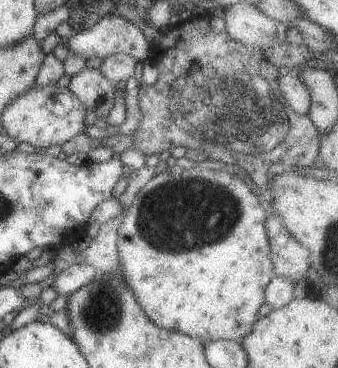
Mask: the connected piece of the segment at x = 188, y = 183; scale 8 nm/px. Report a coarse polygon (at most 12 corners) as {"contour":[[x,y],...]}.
{"contour":[[171,166],[117,228],[157,327],[239,342],[273,277],[239,178]]}

